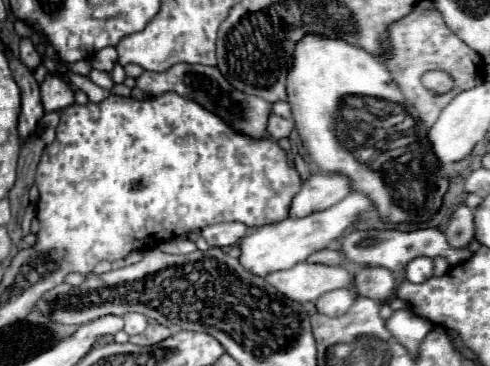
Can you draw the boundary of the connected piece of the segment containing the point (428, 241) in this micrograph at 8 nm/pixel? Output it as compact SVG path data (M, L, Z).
M420 229L420 231L410 231L410 233L402 233L402 231L350 231L348 235L344 235L342 239L342 247L340 247L342 255L360 265L360 267L384 267L392 273L402 273L404 267L416 259L416 257L444 257L452 267L464 263L466 259L472 257L472 251L460 251L448 245L444 233L440 229Z

